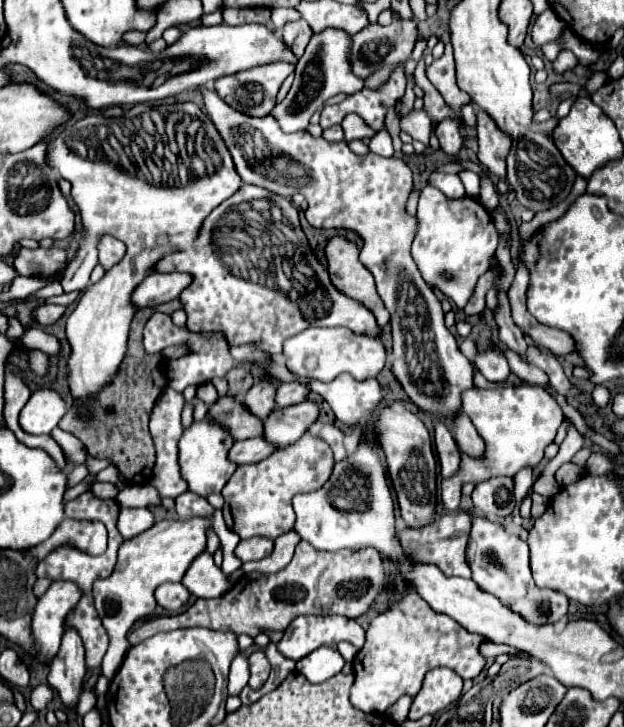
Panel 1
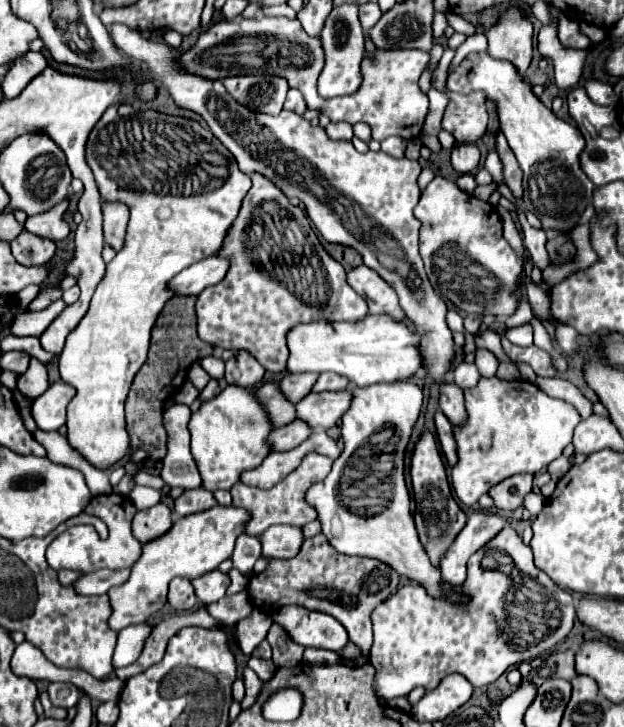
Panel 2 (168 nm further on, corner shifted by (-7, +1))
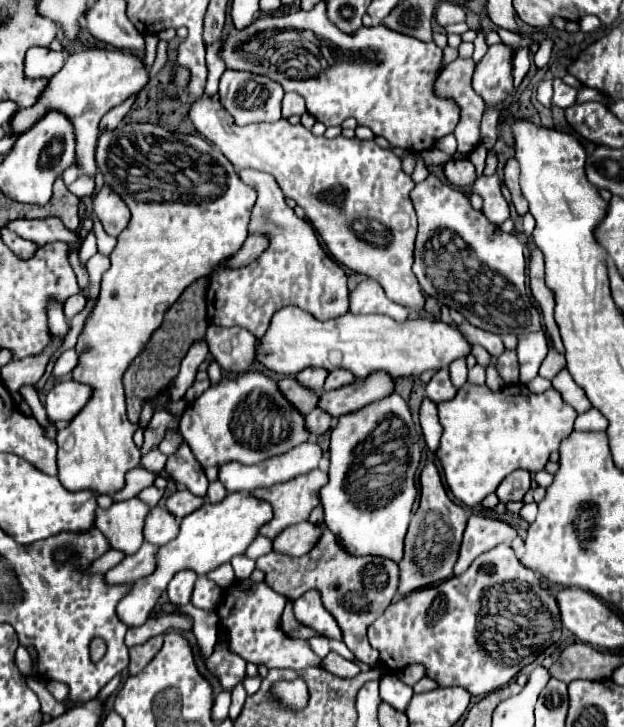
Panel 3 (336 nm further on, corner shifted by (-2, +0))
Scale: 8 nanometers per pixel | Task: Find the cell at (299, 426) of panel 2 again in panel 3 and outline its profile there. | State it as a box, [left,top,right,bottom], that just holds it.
[306,409,332,437]

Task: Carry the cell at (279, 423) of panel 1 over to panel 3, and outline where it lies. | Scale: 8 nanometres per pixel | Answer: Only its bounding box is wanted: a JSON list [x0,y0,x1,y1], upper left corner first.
[318,373,394,419]

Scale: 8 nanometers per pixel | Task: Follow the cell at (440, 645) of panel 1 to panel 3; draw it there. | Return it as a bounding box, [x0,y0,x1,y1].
[368,543,560,695]

